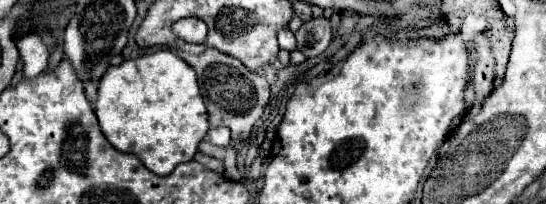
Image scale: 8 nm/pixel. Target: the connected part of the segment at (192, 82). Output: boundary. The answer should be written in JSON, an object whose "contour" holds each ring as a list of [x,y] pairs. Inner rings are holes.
{"contour":[[[159,50],[135,60],[125,60],[119,66],[109,66],[105,76],[99,80],[95,114],[99,120],[99,128],[109,144],[119,152],[139,156],[141,162],[157,176],[167,176],[175,170],[175,166],[193,160],[199,142],[209,130],[207,110],[199,92],[195,72],[193,68],[189,68],[189,64],[185,64],[185,60],[169,50]]]}

